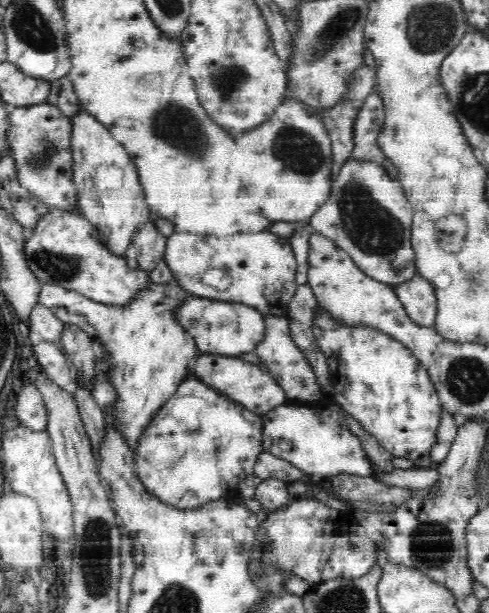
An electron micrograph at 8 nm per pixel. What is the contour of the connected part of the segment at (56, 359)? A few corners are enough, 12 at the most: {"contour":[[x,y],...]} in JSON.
{"contour":[[35,338],[41,377],[73,396],[73,372],[57,344]]}

